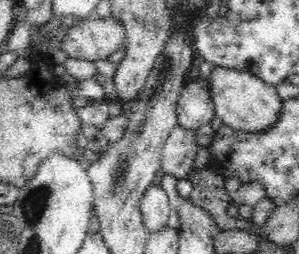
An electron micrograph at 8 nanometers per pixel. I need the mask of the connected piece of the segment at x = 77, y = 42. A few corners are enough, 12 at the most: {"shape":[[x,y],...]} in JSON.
{"shape":[[112,16],[67,27],[61,51],[97,61],[123,47],[126,29]]}

